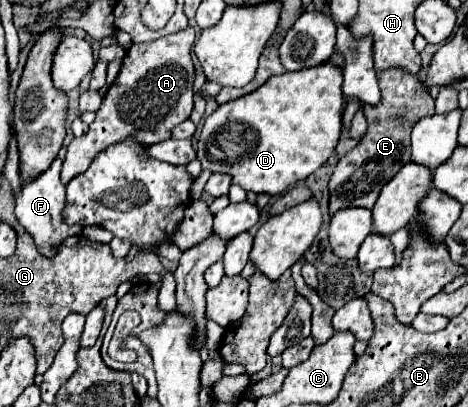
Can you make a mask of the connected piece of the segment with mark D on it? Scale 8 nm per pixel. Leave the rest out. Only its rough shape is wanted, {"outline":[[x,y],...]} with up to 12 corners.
{"outline":[[342,67],[220,105],[197,159],[280,195],[334,153]]}

